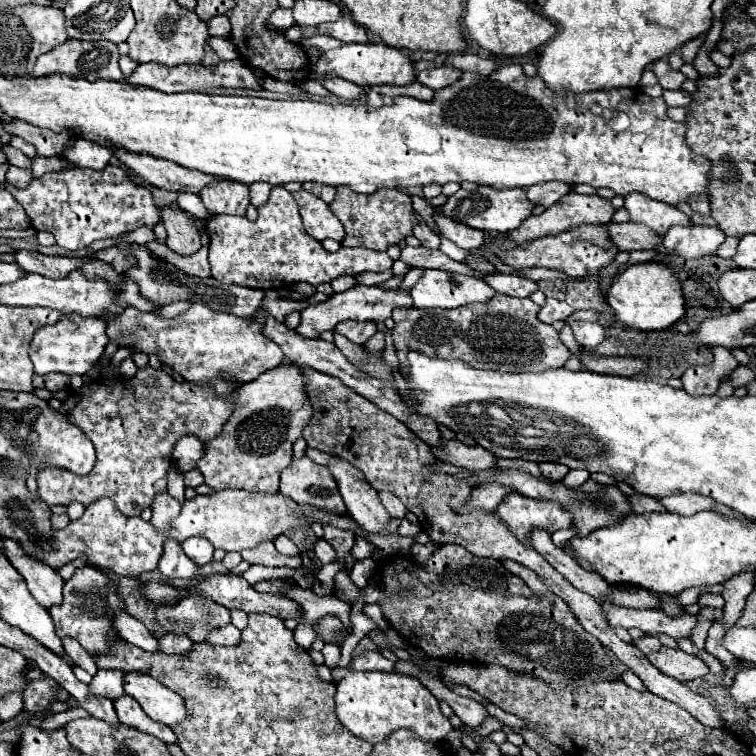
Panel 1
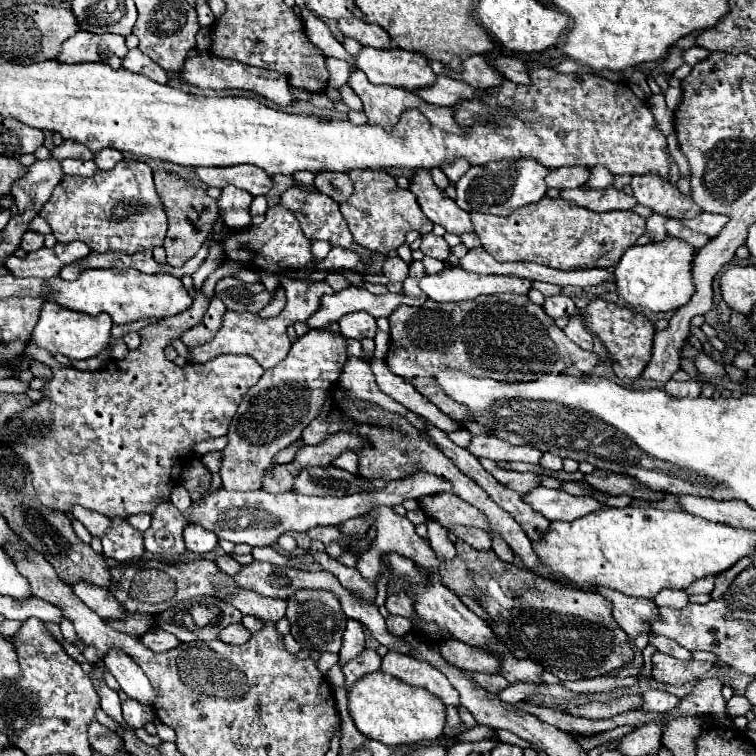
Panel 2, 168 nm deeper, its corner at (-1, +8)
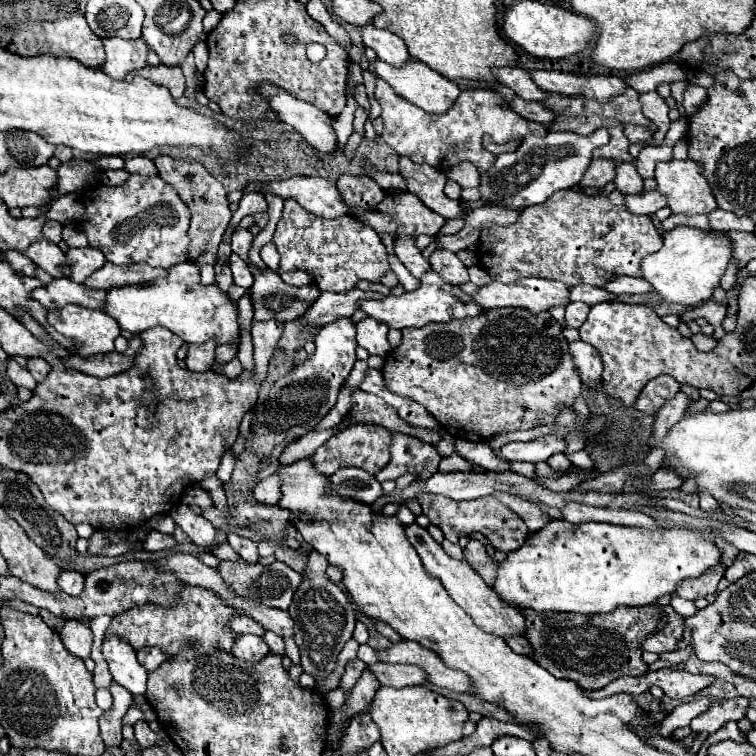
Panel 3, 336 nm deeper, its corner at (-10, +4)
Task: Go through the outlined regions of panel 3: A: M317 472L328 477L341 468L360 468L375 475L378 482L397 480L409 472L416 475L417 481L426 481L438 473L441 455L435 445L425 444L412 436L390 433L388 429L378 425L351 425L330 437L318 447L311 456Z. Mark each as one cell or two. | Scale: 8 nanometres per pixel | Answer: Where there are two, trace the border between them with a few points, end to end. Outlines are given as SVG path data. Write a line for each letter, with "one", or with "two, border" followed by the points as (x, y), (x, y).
A: two, border (392, 433), (389, 447), (390, 459), (374, 474)

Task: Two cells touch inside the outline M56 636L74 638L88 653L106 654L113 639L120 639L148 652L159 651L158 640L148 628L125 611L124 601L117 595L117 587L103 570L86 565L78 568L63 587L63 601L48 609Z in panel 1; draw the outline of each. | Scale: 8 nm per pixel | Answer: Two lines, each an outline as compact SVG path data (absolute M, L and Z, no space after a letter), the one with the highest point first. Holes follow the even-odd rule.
M86 565L78 568L63 587L63 601L59 606L48 609L56 636L74 638L88 653L106 654L110 643L117 639L113 627L114 611L125 610L124 601L117 595L117 587L103 573L103 570Z
M125 610L114 611L113 627L117 637L148 652L159 651L158 640L148 628Z

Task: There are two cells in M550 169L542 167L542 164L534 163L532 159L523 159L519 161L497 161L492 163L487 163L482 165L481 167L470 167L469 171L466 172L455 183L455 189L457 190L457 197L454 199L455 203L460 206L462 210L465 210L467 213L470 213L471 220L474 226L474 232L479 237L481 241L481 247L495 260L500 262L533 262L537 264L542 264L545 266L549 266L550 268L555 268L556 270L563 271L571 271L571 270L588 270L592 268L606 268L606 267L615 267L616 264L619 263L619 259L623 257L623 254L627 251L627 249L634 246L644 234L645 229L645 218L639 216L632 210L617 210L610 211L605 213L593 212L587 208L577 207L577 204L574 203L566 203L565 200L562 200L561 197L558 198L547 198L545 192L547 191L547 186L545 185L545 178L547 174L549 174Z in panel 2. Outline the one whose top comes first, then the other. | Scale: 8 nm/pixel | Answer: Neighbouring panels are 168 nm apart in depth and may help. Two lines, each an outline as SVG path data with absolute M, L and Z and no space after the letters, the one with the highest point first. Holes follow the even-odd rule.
M532 159L503 160L487 163L481 167L470 167L469 171L455 183L457 197L454 200L467 213L481 212L498 217L509 216L511 212L518 210L518 208L539 202L546 197L545 178L549 171L549 168L534 163Z
M544 197L505 217L481 212L470 215L481 247L495 260L533 262L563 271L615 267L627 249L644 234L646 220L632 210L593 212L566 203L561 197Z

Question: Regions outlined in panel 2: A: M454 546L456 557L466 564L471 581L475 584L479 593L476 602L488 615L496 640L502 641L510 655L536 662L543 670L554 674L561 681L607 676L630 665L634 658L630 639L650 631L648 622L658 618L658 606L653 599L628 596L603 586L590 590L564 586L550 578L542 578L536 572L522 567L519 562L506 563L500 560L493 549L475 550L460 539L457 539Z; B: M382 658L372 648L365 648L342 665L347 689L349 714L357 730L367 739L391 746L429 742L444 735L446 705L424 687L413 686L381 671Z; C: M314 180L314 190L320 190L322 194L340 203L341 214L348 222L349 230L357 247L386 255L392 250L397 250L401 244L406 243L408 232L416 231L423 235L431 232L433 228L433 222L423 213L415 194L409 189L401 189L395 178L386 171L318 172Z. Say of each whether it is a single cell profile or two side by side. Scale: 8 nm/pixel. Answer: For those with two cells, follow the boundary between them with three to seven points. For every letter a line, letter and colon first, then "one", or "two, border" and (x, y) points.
A: two, border (593, 588), (609, 603), (614, 621), (630, 638)
B: two, border (380, 670), (370, 671), (359, 677), (347, 689)
C: two, border (348, 173), (348, 178), (352, 184), (352, 192), (340, 203)

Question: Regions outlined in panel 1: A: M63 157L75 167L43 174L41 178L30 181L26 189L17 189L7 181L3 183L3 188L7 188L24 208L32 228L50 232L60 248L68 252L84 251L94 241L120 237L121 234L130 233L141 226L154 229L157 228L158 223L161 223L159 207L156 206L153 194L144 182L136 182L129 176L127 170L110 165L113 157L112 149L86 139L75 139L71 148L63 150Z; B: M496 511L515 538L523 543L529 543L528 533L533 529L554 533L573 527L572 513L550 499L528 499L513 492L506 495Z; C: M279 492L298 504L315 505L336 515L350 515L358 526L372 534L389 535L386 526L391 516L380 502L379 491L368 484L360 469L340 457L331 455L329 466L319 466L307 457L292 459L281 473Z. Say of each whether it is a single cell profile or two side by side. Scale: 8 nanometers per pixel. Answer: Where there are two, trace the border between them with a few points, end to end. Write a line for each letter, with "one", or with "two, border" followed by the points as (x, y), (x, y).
A: two, border (109, 165), (99, 170), (75, 167)
B: one
C: two, border (327, 466), (327, 469), (333, 475), (347, 514)

